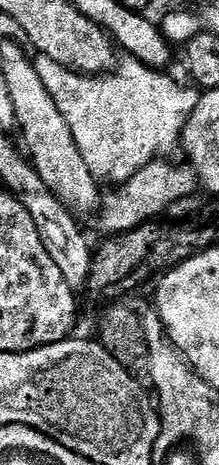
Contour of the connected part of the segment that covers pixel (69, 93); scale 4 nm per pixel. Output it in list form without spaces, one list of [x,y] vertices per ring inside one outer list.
[[[43,56],[37,57],[35,64],[38,76],[42,76],[46,84],[46,92],[54,96],[58,112],[66,116],[66,124],[70,124],[70,132],[74,132],[74,144],[78,144],[78,152],[82,152],[86,168],[90,168],[97,179],[109,178],[115,184],[127,182],[143,166],[167,155],[164,154],[167,150],[172,150],[175,146],[177,149],[186,124],[200,99],[200,94],[191,85],[183,86],[182,83],[175,82],[168,72],[152,70],[137,58],[125,57],[114,72],[99,76],[78,74],[75,70],[67,70],[62,64]]]

